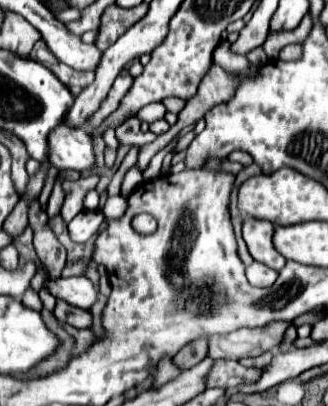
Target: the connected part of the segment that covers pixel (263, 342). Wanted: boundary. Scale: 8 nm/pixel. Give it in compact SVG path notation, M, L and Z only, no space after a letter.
M273 322L261 328L241 328L231 334L211 336L209 356L241 360L247 356L261 356L277 348L291 322Z

